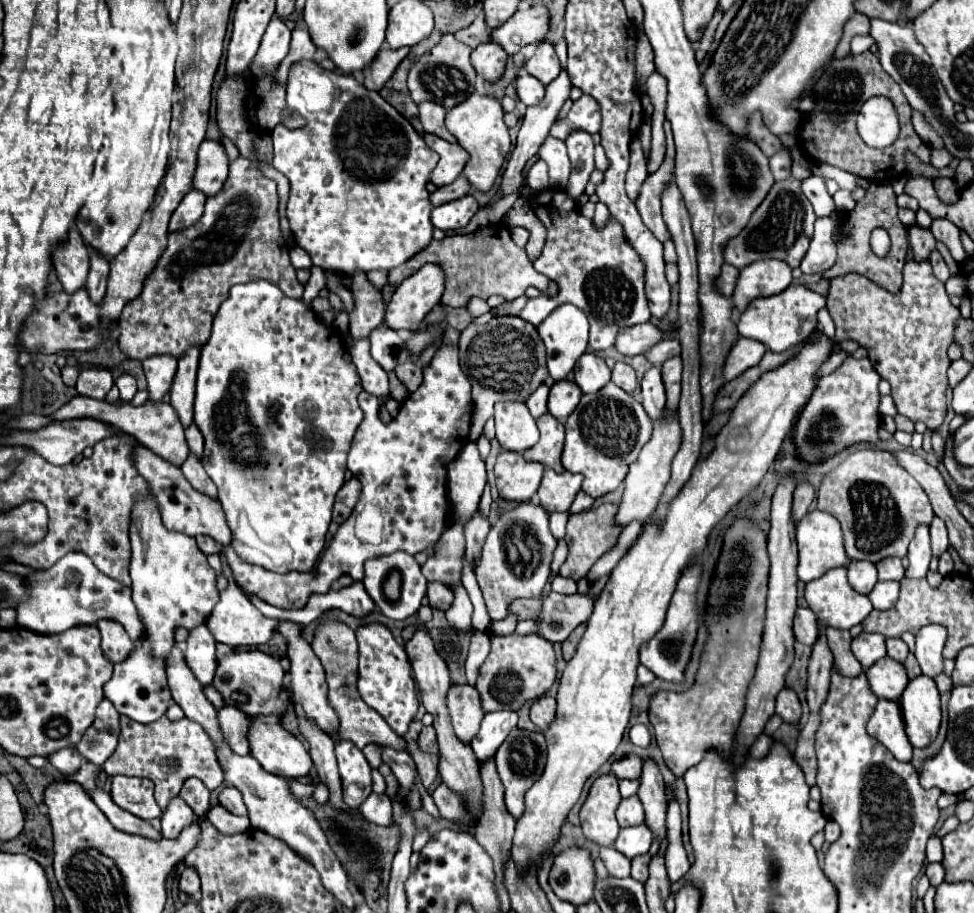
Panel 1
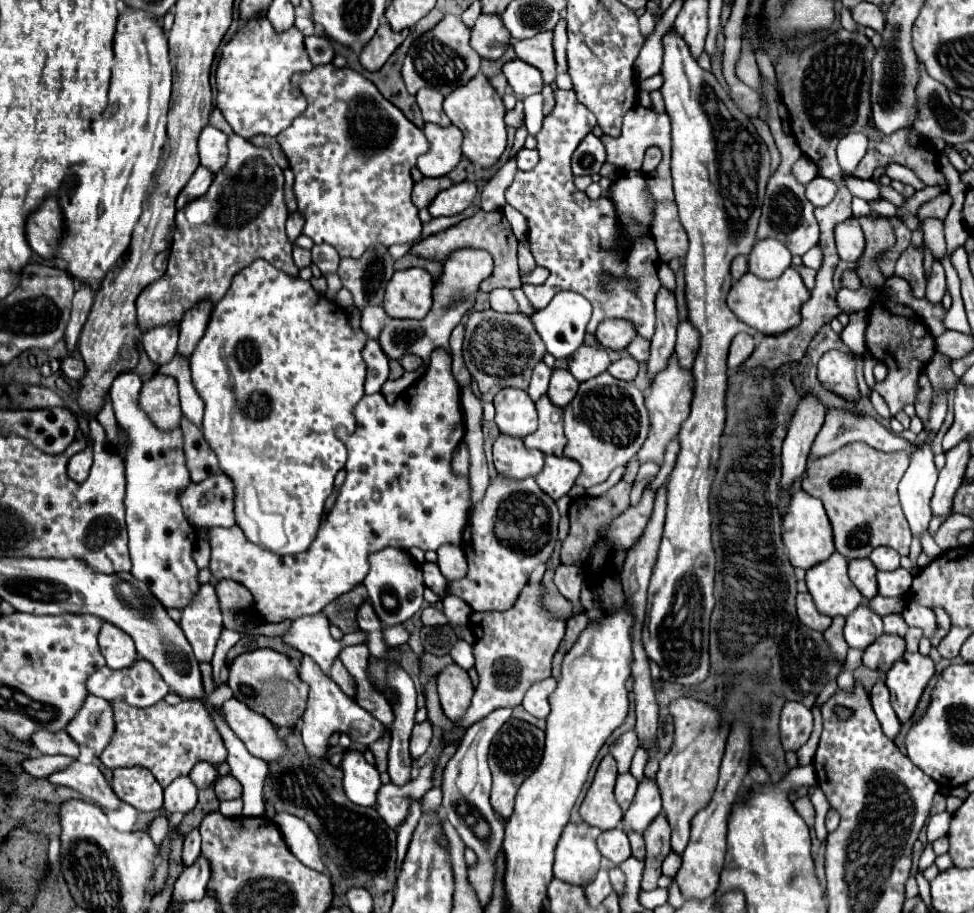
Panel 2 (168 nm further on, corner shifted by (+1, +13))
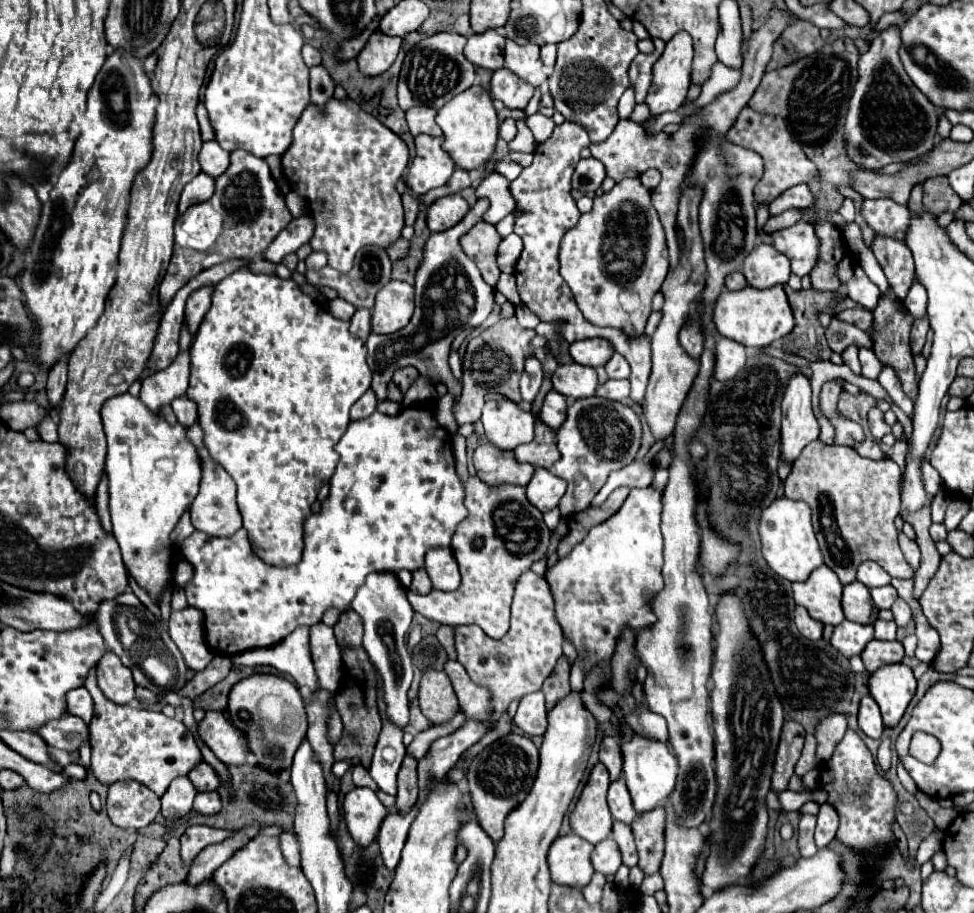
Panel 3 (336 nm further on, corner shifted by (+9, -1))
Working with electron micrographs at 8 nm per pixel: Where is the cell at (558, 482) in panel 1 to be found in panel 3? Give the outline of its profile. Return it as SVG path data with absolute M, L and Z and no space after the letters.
M535 468L531 482L525 486L527 500L537 506L541 512L553 510L567 490L567 482L557 478L547 468Z

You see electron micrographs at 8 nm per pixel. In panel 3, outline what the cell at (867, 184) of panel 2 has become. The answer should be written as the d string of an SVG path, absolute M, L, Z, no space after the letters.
M889 198L863 202L863 218L875 234L887 234L891 238L903 240L905 230L909 228L909 216L911 214L907 206L901 206Z

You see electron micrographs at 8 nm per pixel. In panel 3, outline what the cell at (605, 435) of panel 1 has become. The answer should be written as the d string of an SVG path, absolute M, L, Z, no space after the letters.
M597 396L579 398L567 410L567 420L557 432L557 448L561 460L551 466L551 472L567 480L567 492L559 502L561 516L567 518L591 506L591 500L605 484L609 472L619 470L635 460L641 444L641 422L637 414L615 400Z

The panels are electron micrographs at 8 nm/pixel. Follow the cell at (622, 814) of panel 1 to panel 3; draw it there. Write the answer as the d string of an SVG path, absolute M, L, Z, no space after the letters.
M623 778L611 782L609 794L607 794L607 802L609 802L611 816L615 820L621 820L625 824L631 824L635 820L637 812L633 808L633 802L631 802L631 796L629 796L629 790L627 790L627 784L625 784Z

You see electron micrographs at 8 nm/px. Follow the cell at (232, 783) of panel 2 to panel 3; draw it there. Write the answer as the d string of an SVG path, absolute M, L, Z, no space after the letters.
M199 792L195 796L193 810L201 814L217 814L221 810L221 798L217 792Z

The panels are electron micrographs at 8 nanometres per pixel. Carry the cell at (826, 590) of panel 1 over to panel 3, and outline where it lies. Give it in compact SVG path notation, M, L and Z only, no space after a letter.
M819 566L811 572L807 582L795 582L791 588L795 604L807 608L811 618L833 626L845 620L841 610L843 586L831 568Z

